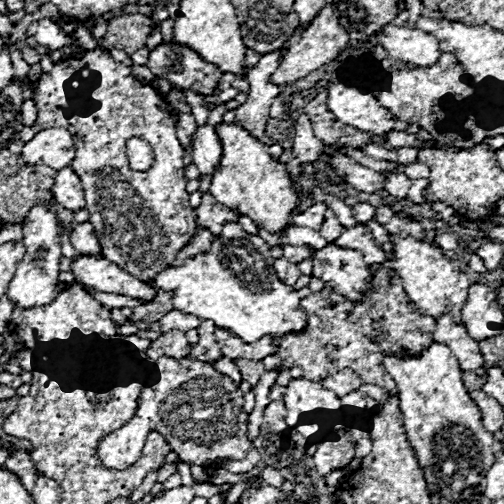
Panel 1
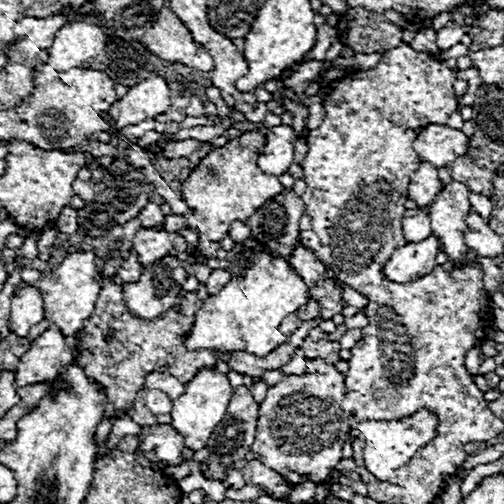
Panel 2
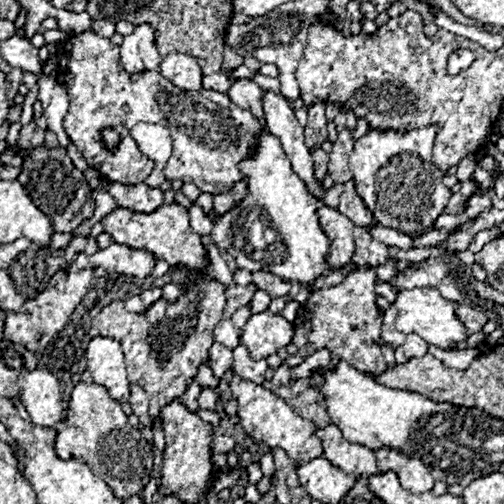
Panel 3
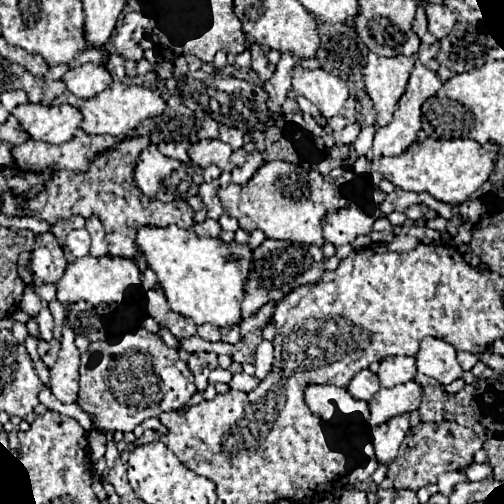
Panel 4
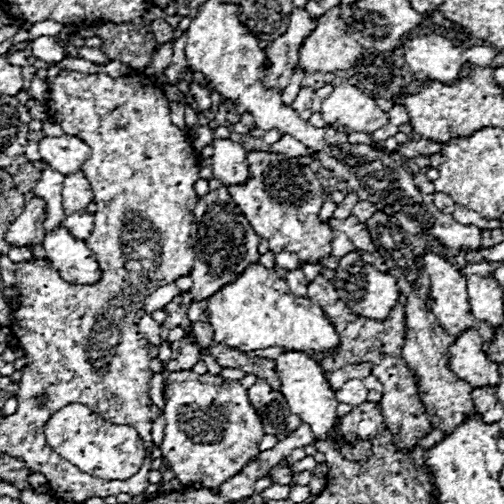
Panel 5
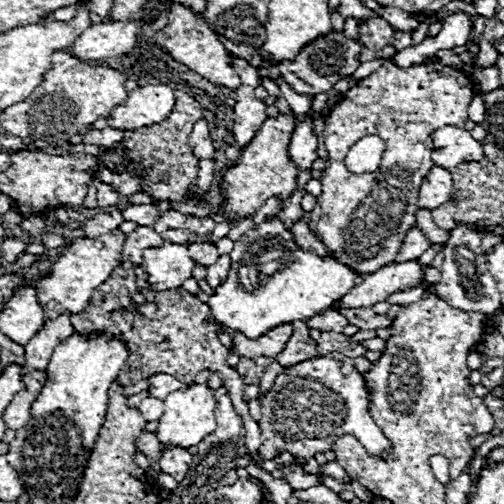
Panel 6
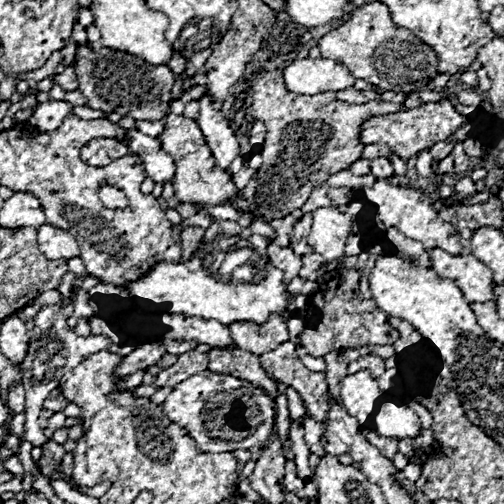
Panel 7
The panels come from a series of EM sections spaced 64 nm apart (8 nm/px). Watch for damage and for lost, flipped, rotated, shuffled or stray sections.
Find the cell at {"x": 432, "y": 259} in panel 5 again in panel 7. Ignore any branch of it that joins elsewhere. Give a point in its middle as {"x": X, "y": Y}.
{"x": 409, "y": 211}

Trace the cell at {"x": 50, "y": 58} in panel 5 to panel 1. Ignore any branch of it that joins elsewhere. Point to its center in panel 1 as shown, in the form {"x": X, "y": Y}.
{"x": 50, "y": 36}

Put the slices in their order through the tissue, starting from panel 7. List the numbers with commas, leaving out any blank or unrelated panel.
7, 3, 6, 1, 2, 4, 5

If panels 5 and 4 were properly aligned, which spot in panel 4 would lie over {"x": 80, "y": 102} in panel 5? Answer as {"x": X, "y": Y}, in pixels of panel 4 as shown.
{"x": 470, "y": 318}

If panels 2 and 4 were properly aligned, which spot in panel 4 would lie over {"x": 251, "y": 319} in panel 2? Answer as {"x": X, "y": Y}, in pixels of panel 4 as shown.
{"x": 197, "y": 278}

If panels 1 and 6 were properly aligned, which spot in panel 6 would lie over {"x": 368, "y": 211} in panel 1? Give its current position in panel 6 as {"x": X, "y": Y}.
{"x": 135, "y": 211}

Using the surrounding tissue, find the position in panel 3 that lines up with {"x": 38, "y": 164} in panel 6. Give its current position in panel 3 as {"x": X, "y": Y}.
{"x": 171, "y": 469}

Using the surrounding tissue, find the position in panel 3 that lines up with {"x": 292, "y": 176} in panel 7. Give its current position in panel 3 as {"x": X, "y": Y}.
{"x": 193, "y": 315}

